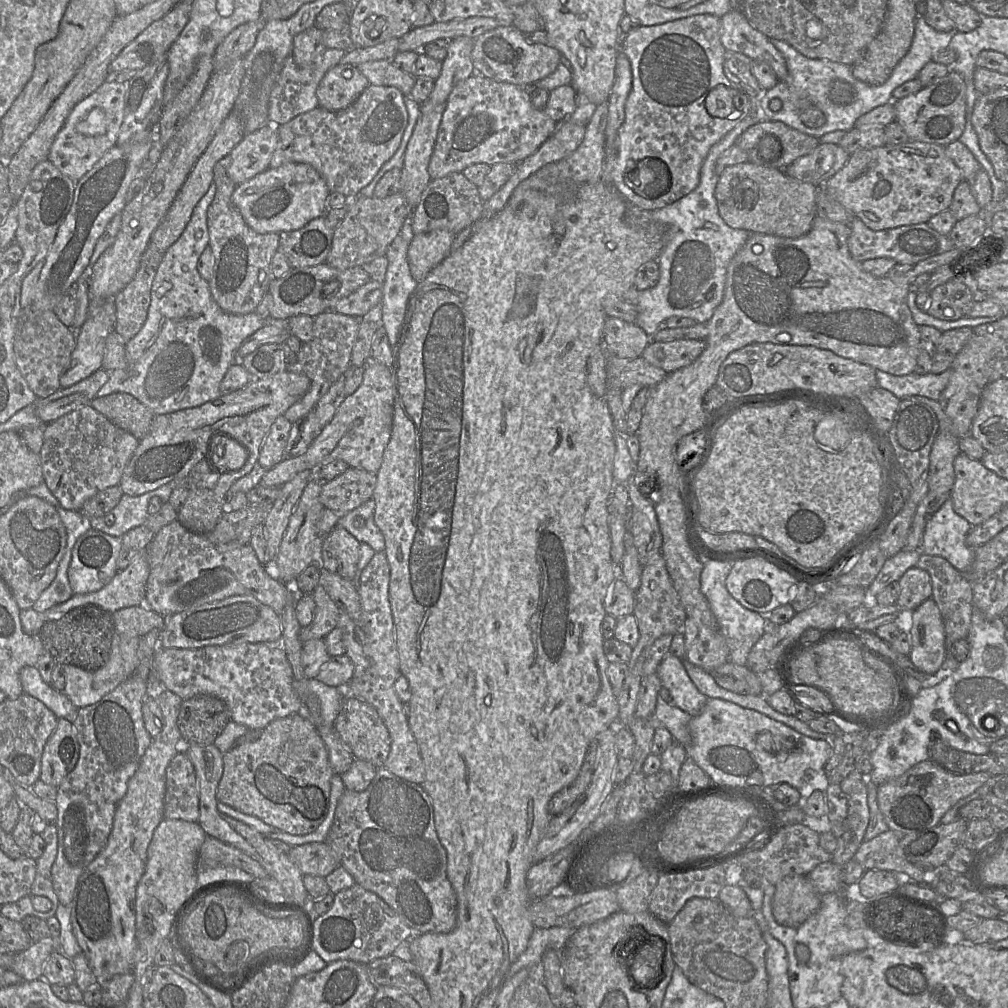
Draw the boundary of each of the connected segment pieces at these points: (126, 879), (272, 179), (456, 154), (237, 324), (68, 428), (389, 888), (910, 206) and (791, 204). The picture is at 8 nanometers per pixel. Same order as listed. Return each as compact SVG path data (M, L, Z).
M158 681L148 683L147 695L155 698L162 710L164 725L142 756L127 792L117 805L112 830L104 849L85 868L78 879L70 904L73 934L98 983L115 975L133 973L136 961L136 888L147 863L153 833L164 819L166 768L182 747L177 719L183 701Z
M290 162L268 168L252 179L236 186L232 202L247 225L258 233L294 231L315 218L325 216L330 194L320 173L306 163Z
M474 73L460 81L448 97L429 164L430 176L442 178L478 163L518 164L532 155L557 127L558 123L544 109L532 105L523 86Z
M213 181L194 208L191 219L180 237L164 253L152 284L147 318L138 333L125 345L127 367L109 373L108 381L97 393L98 397L116 392L128 393L156 415L199 407L222 395L221 382L229 367L237 361L237 352L244 340L266 325L287 323L288 319L275 319L270 316L263 318L254 312L232 314L224 311L214 300L209 283L201 277L197 263L210 242L207 212L215 194L216 185Z
M90 404L81 406L44 427L44 441L39 453L44 482L64 509L78 511L97 492L119 485L138 444L139 439L113 424Z
M384 766L377 768L375 777L364 791L344 791L338 801L334 821L328 836L326 837L326 843L338 855L340 865L352 875L355 883L359 884L364 889L375 893L384 900L400 916L401 920L414 932L414 934L448 933L455 928L457 898L447 877L447 851L438 838L434 822L433 804L422 785L409 782L394 775Z
M909 141L898 145L884 145L859 150L849 156L847 163L824 183L824 189L836 201L859 218L873 231L928 223L936 214L949 210L953 194L964 180L961 170L947 156L945 146Z
M749 161L727 166L718 176L715 198L719 214L731 228L785 238L808 233L816 217L819 187L788 176L784 170Z

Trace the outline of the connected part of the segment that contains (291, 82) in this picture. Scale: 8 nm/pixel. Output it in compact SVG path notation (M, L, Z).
M326 48L322 56L314 64L307 67L300 67L295 62L293 55L287 57L271 91L268 112L270 123L275 126L283 125L299 114L319 106L316 96L319 82L330 68L340 63L346 53L345 50Z

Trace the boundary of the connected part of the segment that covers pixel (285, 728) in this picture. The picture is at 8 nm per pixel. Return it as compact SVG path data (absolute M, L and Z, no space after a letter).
M301 712L274 720L261 731L261 735L257 740L236 743L228 752L223 754L223 774L217 788L216 798L217 801L220 801L244 814L254 816L267 825L277 828L279 831L302 836L314 832L327 816L330 804L330 781L334 774L334 770L329 763L327 748L321 736L314 724Z

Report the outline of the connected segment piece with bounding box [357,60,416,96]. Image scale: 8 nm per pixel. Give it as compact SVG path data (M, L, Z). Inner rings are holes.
M391 60L368 61L357 66L366 76L370 84L377 86L394 86L405 96L409 96L415 84L416 77L398 67Z

